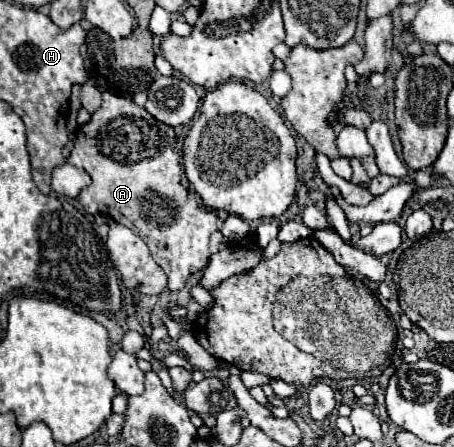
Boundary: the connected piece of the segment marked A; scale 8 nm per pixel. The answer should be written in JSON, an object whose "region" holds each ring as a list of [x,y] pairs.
{"region":[[[103,92],[101,108],[83,124],[77,132],[75,145],[67,162],[83,168],[91,176],[91,186],[87,186],[79,200],[89,214],[105,214],[115,222],[125,222],[143,242],[149,246],[155,262],[165,270],[169,278],[169,290],[183,290],[195,274],[199,274],[211,258],[209,238],[213,232],[223,228],[223,220],[209,208],[205,208],[199,198],[181,184],[181,150],[177,148],[175,130],[159,120],[155,120],[145,108],[133,104],[129,98]]]}

